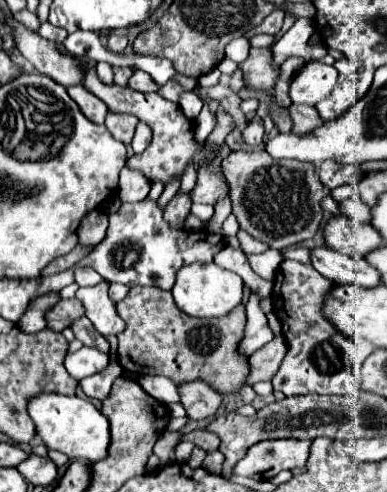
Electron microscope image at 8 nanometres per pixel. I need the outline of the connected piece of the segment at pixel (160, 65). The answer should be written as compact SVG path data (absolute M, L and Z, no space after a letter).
M120 55L122 57L122 65L124 67L138 67L146 73L150 73L150 77L160 86L166 81L170 81L170 77L176 73L172 63L166 59L156 59L156 57L142 57L142 55Z

